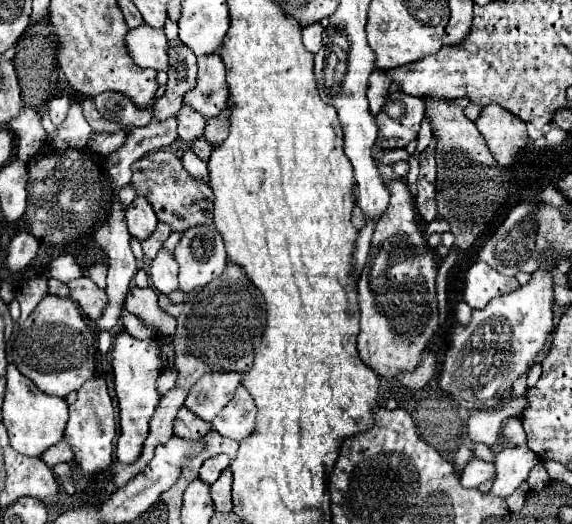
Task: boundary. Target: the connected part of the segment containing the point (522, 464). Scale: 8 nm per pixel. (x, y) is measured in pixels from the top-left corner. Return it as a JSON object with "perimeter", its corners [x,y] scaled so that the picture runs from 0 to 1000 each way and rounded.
{"perimeter":[[[921,849],[883,853],[865,868],[869,910],[858,929],[858,945],[886,948],[893,945],[925,906],[928,891],[942,884],[935,865]]]}

